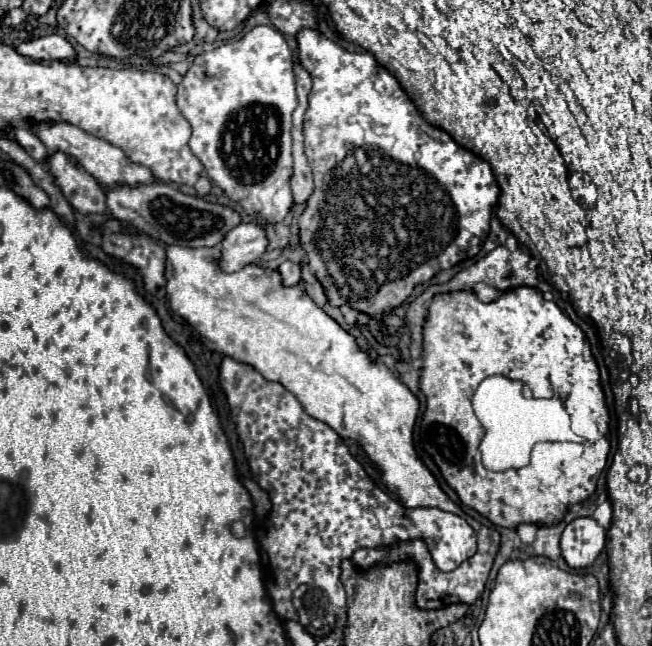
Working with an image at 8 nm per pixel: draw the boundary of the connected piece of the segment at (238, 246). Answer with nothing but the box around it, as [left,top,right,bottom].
[218,224,268,272]

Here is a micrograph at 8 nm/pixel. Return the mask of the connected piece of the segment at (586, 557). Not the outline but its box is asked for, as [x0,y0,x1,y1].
[560,516,606,568]

